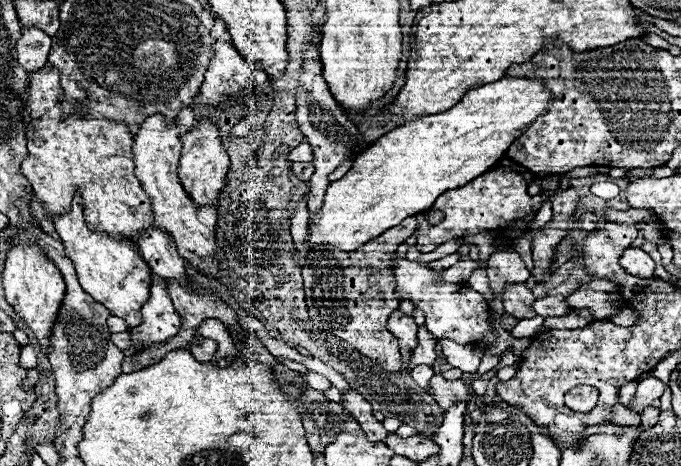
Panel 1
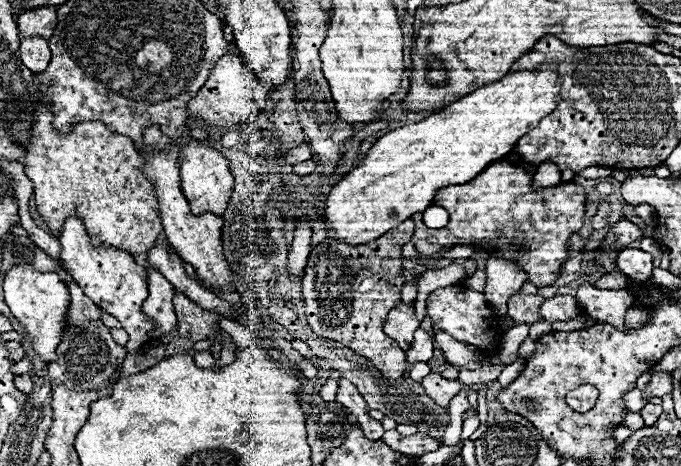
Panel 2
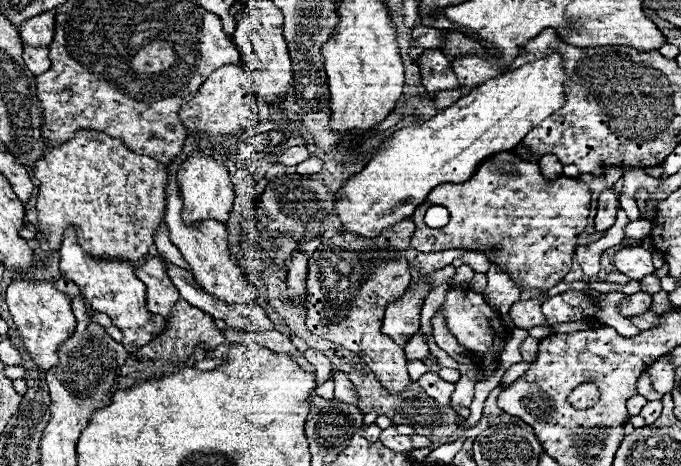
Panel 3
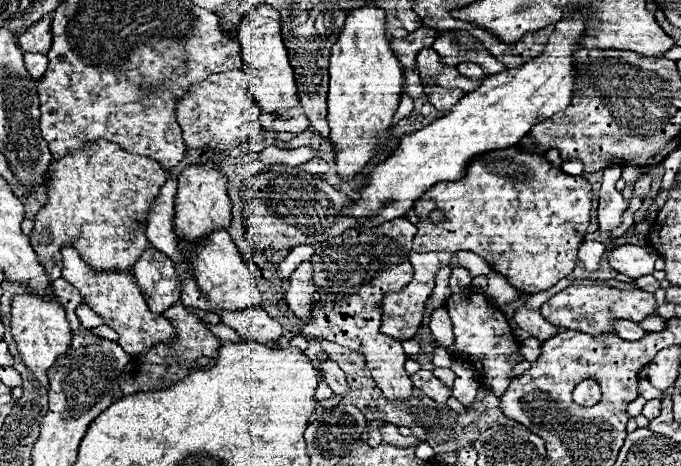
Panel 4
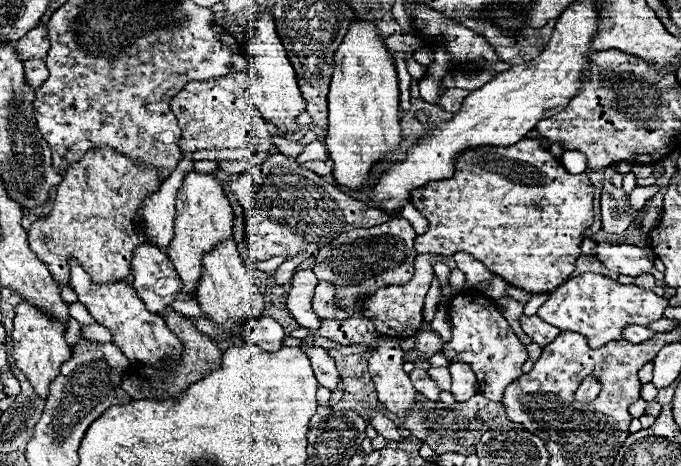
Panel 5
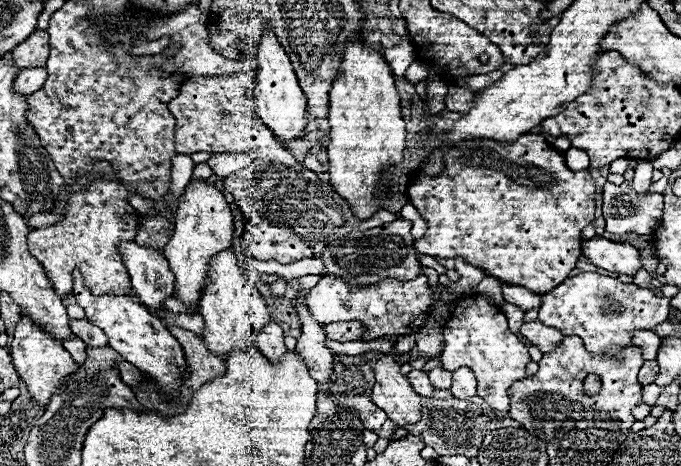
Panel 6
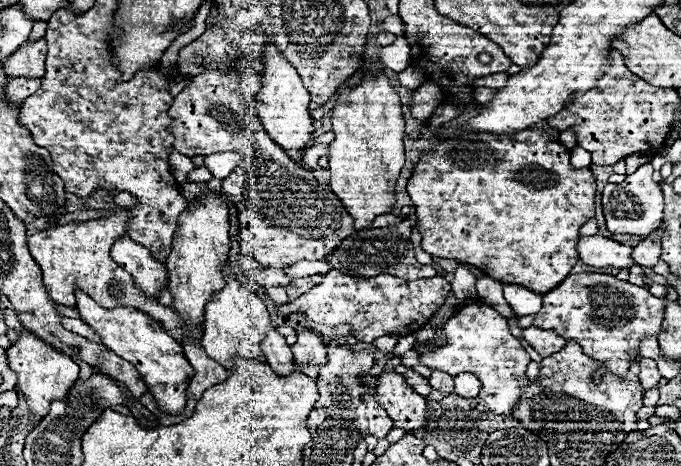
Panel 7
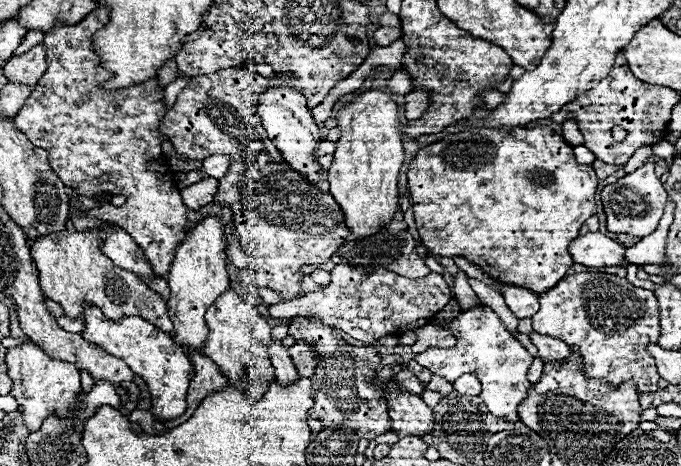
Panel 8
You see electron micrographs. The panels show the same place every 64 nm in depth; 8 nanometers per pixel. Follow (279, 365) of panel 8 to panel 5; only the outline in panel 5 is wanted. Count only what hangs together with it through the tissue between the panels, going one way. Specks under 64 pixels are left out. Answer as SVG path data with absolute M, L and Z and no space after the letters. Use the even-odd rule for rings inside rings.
M268 316L250 320L246 324L246 342L254 342L266 352L278 352L282 348L282 338L284 338L282 326Z

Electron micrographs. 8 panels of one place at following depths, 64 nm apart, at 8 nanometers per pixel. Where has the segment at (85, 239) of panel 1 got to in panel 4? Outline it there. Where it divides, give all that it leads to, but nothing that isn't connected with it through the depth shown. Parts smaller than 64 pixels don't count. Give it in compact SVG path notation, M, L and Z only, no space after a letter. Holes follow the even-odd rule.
M68 246L62 250L62 256L64 256L62 278L80 290L80 296L84 298L84 302L98 316L102 316L106 326L110 326L118 332L118 344L124 348L124 352L128 352L130 356L142 356L160 342L172 342L172 338L176 340L176 334L174 334L170 322L166 322L162 318L162 314L150 312L140 288L136 286L136 282L130 274L126 274L126 272L98 274L82 262L82 258L78 256L76 250L72 250Z

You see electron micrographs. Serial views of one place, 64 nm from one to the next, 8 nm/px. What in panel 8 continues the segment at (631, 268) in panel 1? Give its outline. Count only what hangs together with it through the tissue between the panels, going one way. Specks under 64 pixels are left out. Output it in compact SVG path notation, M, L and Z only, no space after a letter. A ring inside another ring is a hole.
M588 232L574 238L568 250L574 262L582 266L618 266L624 260L624 246L600 232Z

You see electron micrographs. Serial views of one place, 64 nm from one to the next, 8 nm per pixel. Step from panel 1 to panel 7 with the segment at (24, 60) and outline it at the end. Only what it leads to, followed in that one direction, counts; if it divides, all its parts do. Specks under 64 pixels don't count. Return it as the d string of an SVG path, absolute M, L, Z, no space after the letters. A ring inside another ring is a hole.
M12 78L12 80L6 84L6 88L4 88L8 106L22 106L24 100L26 100L30 94L34 94L38 86L40 86L40 78L36 78L36 80Z

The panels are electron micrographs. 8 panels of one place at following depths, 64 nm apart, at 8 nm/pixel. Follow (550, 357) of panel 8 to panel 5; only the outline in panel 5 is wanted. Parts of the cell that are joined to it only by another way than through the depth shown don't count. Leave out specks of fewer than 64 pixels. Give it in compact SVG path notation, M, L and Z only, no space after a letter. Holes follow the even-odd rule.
M522 316L520 318L520 326L522 330L538 344L538 346L548 346L550 342L554 342L560 336L560 330L546 324L544 320L540 320L538 316Z

